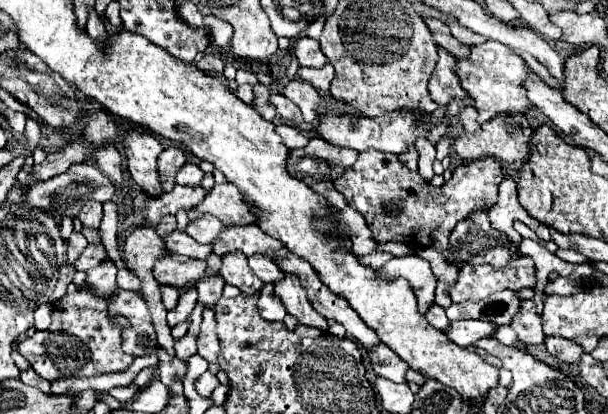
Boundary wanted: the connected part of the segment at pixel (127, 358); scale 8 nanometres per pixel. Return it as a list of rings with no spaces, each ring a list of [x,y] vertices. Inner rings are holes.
[[[79,285],[75,293],[63,295],[53,303],[53,323],[47,331],[35,331],[33,337],[19,343],[19,353],[29,361],[29,365],[45,379],[61,377],[93,377],[125,371],[135,355],[123,353],[121,339],[123,329],[131,327],[127,319],[109,317],[107,297],[95,293],[91,285]]]

